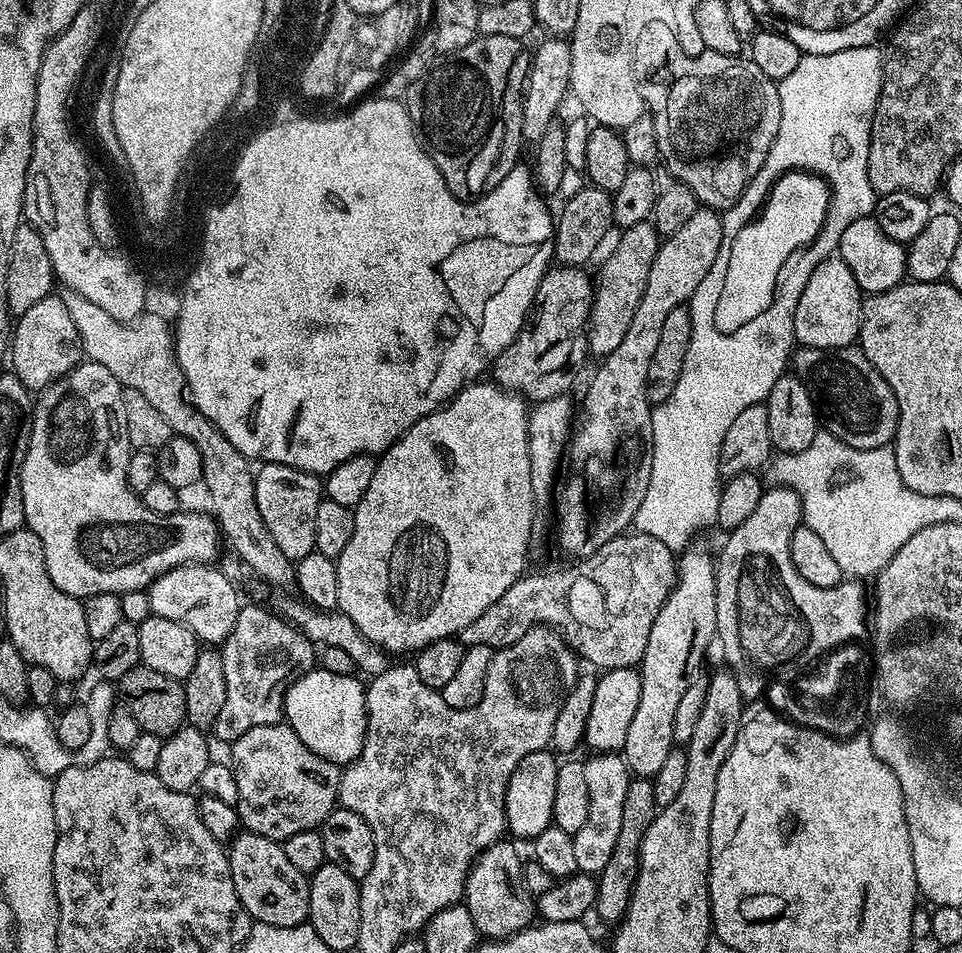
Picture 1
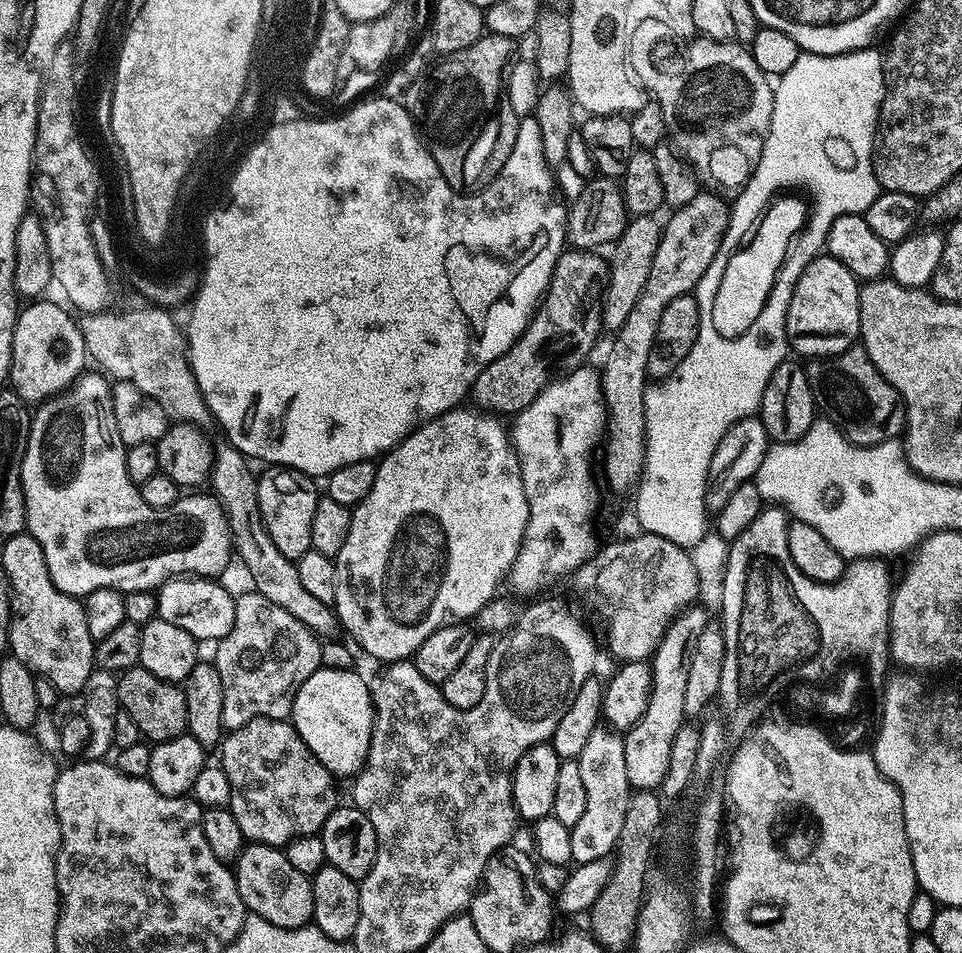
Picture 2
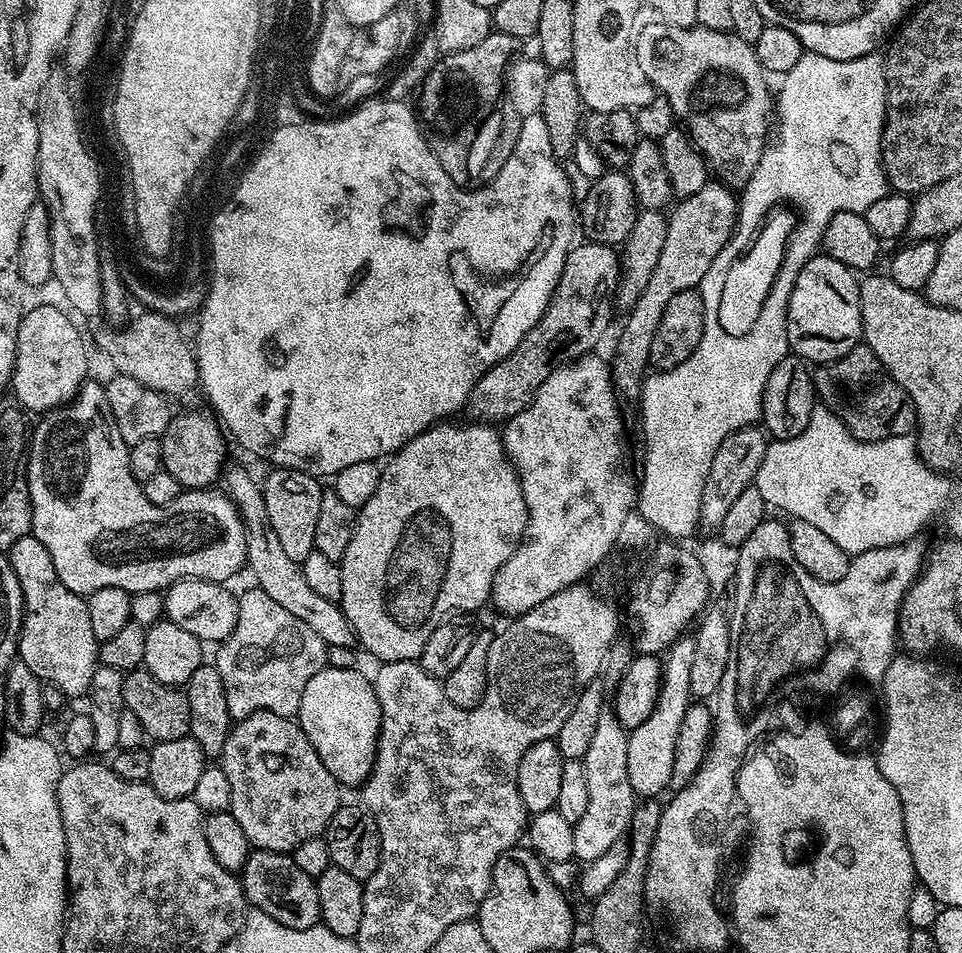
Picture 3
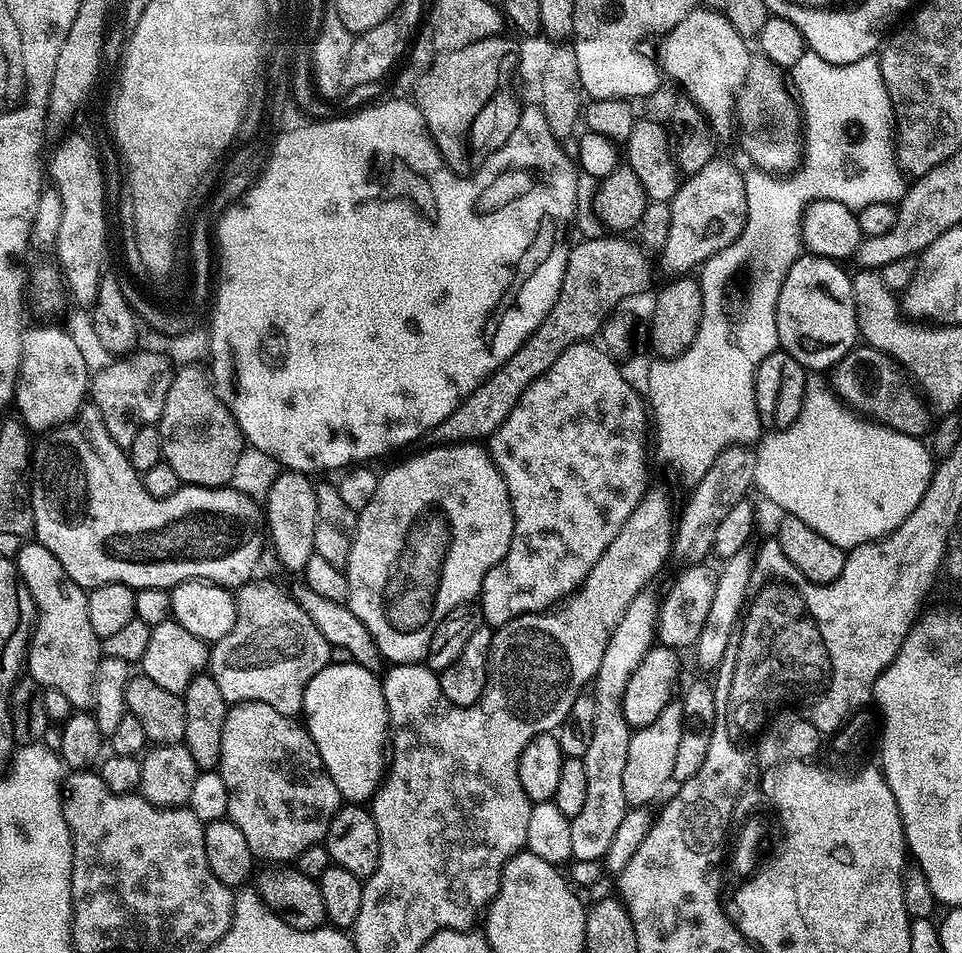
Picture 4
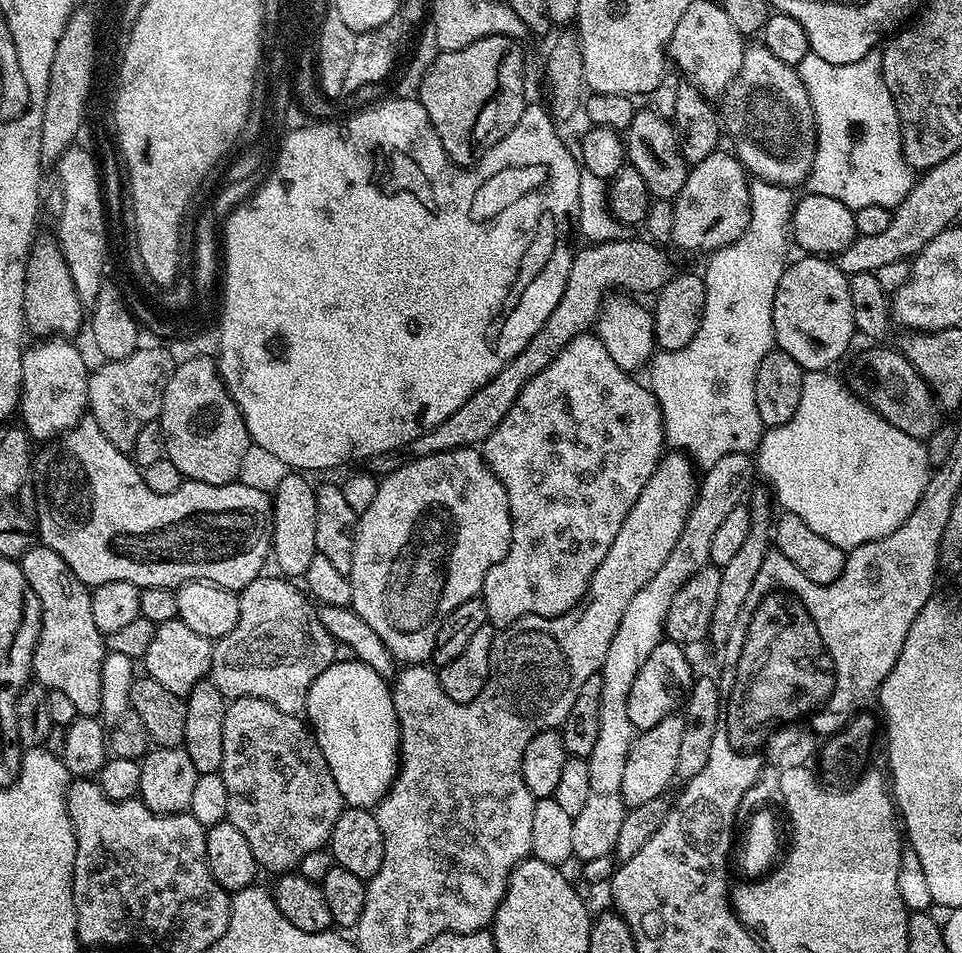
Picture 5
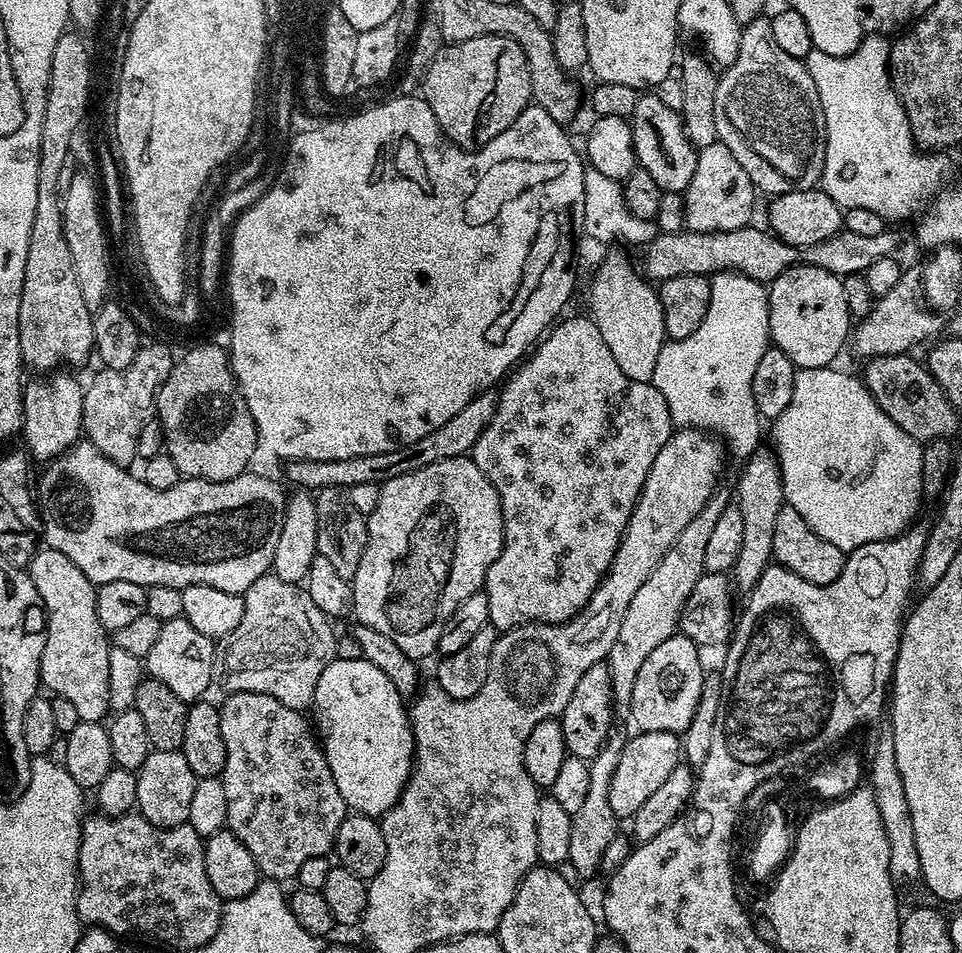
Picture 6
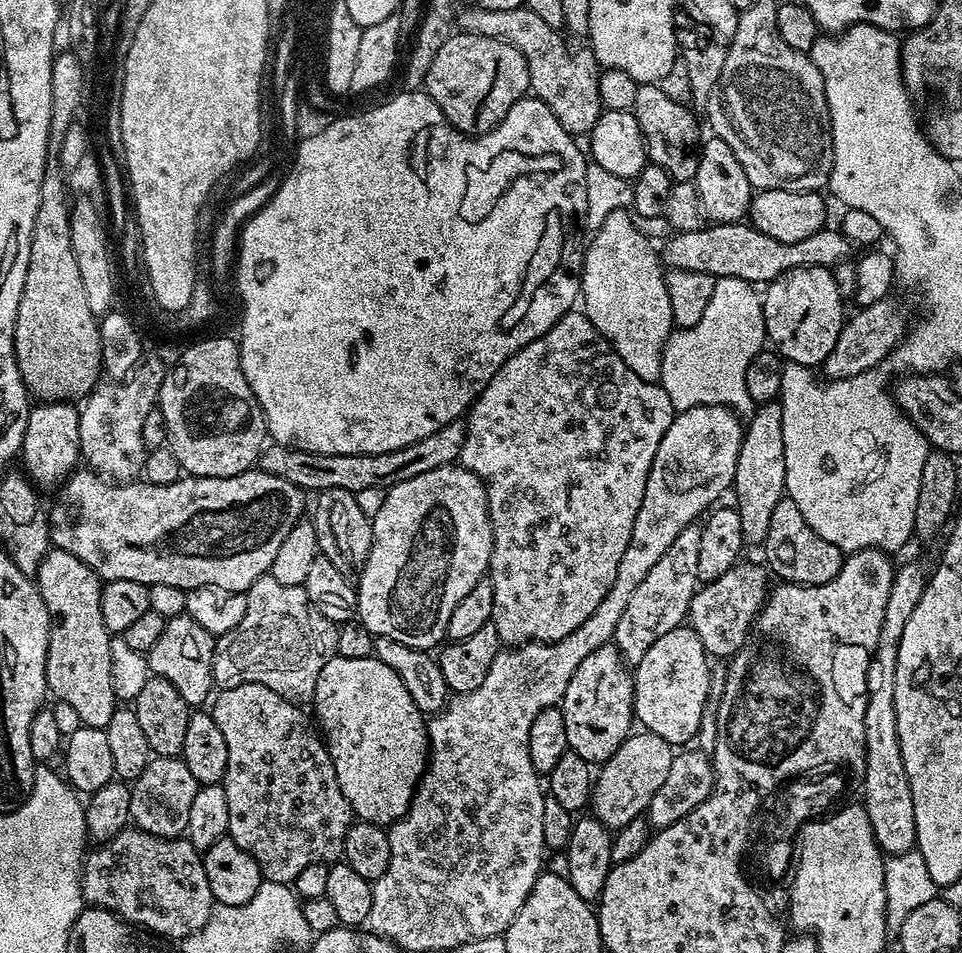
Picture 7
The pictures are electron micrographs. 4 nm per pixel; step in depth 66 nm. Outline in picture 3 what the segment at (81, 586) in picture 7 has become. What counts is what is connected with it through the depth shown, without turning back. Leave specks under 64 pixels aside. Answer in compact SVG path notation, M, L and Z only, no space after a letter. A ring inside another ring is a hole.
M29 534L18 538L6 555L24 599L18 637L19 660L26 662L43 683L58 686L65 698L83 697L91 689L100 654L100 645L90 626L87 599L62 586L46 546L42 546L36 536Z

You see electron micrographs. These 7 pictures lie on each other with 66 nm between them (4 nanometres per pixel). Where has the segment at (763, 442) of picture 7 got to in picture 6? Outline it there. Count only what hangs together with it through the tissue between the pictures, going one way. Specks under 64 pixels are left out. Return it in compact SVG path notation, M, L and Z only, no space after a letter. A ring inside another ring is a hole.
M757 447L752 456L743 461L744 469L740 472L740 481L734 492L735 507L742 510L742 550L738 550L738 558L734 562L730 573L730 580L741 593L747 594L762 578L769 564L773 563L774 525L778 519L778 510L786 506L784 499L784 483L780 473L780 461L776 459L775 451L771 447Z

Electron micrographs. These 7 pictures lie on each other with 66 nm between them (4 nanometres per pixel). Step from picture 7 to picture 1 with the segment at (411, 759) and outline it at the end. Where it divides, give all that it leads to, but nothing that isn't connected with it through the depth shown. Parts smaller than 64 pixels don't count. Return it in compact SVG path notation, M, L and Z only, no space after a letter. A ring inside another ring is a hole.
M316 666L296 679L284 695L283 719L291 728L293 737L314 750L314 754L341 766L347 766L360 757L366 738L366 688L356 679L355 675L330 674L330 670Z

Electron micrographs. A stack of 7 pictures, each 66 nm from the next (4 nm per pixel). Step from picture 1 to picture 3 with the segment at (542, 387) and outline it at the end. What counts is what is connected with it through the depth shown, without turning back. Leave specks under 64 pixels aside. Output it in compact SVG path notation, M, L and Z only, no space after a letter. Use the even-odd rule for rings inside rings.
M580 242L577 248L575 245L564 260L562 274L540 321L502 362L490 366L474 386L470 408L480 415L477 417L499 422L511 420L526 410L542 382L550 378L557 366L589 355L604 336L604 315L608 304L610 308L610 298L616 295L616 282L621 275L622 260L615 247L591 242Z

